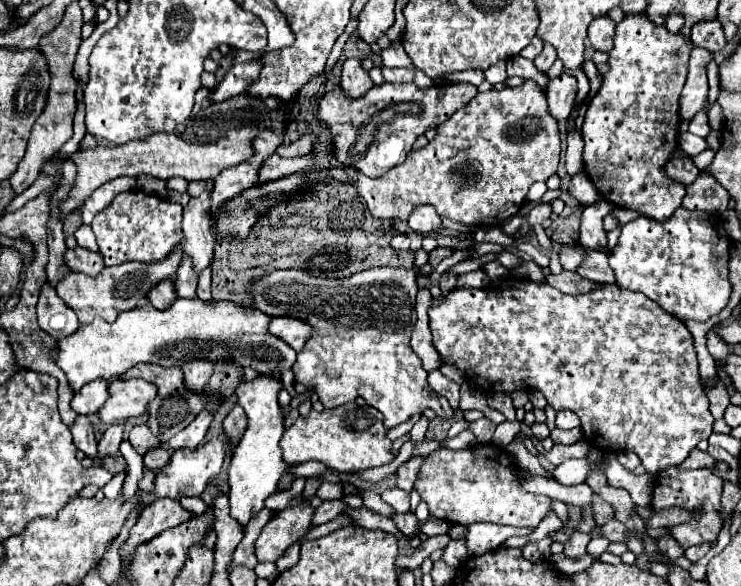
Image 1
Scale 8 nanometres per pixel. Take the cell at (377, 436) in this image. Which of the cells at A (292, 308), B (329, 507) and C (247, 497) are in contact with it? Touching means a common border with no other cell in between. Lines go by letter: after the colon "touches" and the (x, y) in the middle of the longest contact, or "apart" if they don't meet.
A: touches (378, 410)
B: apart
C: touches (281, 448)

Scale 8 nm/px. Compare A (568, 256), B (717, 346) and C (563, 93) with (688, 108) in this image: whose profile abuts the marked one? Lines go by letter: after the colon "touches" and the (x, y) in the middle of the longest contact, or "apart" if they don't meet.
A: apart
B: apart
C: apart

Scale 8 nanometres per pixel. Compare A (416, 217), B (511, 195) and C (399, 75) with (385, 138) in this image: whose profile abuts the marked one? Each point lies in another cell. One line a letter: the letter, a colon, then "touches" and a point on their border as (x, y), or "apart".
A: apart
B: touches (386, 171)
C: touches (398, 82)

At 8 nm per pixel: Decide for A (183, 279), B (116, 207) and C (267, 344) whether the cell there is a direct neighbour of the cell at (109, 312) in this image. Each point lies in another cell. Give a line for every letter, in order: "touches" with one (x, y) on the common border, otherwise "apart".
A: touches (178, 265)
B: touches (142, 262)
C: touches (107, 320)

